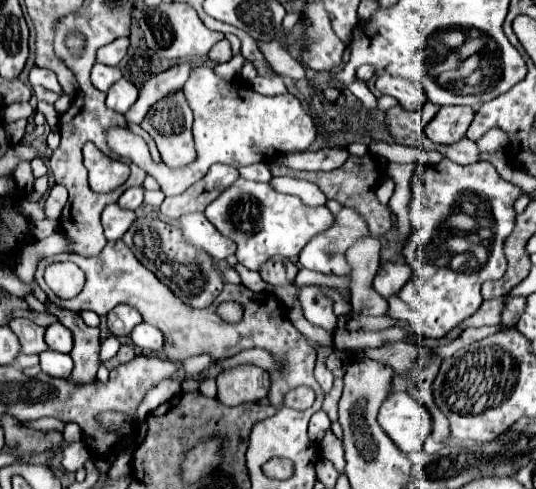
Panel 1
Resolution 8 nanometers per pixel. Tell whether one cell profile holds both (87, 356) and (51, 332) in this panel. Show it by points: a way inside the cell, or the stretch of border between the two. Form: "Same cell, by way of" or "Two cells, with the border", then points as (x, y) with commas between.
Two cells, with the border (58, 322), (62, 323), (64, 327), (70, 329), (70, 331), (73, 333), (73, 349), (72, 351), (70, 351), (70, 354)

